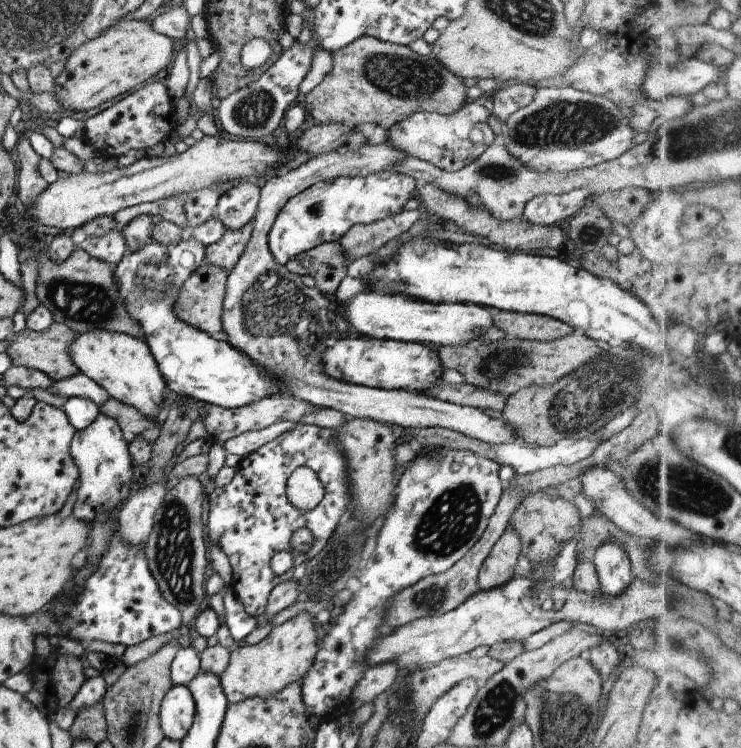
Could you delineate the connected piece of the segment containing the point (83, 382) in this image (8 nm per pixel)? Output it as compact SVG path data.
M80 371L71 377L53 381L53 383L46 389L48 392L60 396L60 398L89 398L99 407L111 397L97 382L89 379Z

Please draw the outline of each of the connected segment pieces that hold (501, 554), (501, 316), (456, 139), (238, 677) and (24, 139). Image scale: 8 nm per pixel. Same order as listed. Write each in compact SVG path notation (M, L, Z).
M508 525L490 552L483 560L478 573L480 591L502 586L514 576L514 566L521 554L521 540L518 531L512 525Z
M493 310L493 317L495 326L514 339L547 343L574 332L560 319L534 313Z
M483 94L474 101L466 101L455 113L449 115L424 111L411 114L388 129L386 143L405 155L428 161L442 170L456 172L474 162L490 145L498 141L488 125L492 107L491 94Z
M306 609L275 626L270 634L254 645L240 646L230 653L227 669L219 676L229 704L252 697L268 698L291 682L301 682L319 651L312 611Z
M20 129L19 141L16 150L20 158L18 170L18 200L27 207L37 194L40 194L49 184L42 178L38 170L40 155L31 147L27 133Z

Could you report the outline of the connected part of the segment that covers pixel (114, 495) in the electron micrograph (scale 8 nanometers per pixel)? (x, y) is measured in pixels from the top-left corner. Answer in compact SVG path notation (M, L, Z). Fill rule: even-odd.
M98 413L90 426L77 430L70 445L70 454L79 470L80 487L73 513L78 520L84 519L89 527L98 513L112 511L117 516L124 500L131 489L134 464L129 449L129 442L124 438L119 422L106 413Z

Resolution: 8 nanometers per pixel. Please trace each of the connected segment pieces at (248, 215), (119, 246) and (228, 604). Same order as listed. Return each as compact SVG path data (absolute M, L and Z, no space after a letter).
M242 180L233 183L221 192L216 216L228 229L242 228L253 220L260 198L261 185L256 180Z
M118 229L108 231L100 237L86 237L79 243L78 248L111 266L116 266L129 249L122 231Z
M232 585L229 586L224 596L224 614L226 614L225 624L236 643L242 642L242 639L258 626L258 618L246 614L239 598L233 591Z

